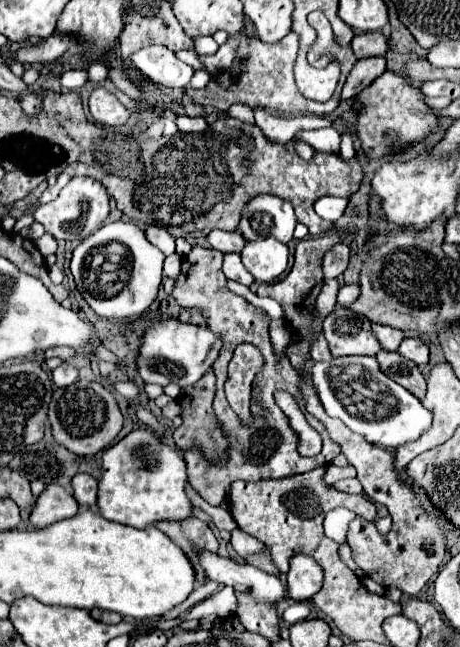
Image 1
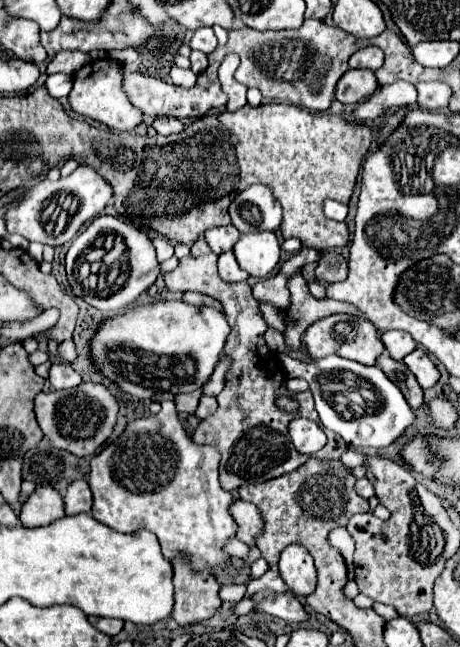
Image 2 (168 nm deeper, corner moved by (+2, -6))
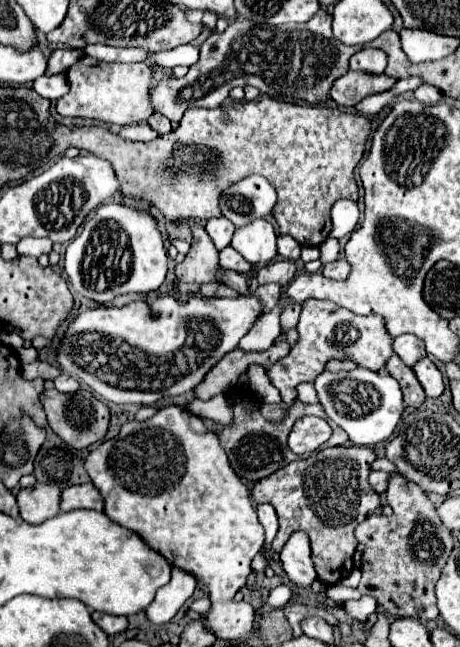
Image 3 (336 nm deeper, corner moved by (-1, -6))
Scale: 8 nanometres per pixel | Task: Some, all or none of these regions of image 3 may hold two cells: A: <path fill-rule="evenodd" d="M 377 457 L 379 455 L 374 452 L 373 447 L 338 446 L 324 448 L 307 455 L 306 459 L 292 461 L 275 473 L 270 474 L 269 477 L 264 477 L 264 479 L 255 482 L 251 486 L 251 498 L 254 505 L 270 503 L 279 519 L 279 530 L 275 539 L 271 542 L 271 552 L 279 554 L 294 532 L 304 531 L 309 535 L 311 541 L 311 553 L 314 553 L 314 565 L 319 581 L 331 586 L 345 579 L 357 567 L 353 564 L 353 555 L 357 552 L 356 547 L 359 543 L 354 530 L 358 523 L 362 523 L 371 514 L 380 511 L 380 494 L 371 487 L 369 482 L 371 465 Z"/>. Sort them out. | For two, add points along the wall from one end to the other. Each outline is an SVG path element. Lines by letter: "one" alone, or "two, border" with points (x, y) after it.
A: one

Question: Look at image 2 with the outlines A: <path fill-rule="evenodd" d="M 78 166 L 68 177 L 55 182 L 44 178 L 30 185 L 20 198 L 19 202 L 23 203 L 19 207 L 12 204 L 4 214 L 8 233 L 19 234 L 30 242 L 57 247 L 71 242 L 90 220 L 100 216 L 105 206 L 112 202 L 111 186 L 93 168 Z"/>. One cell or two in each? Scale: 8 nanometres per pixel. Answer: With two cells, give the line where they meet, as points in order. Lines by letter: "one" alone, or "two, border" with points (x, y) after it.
A: one

